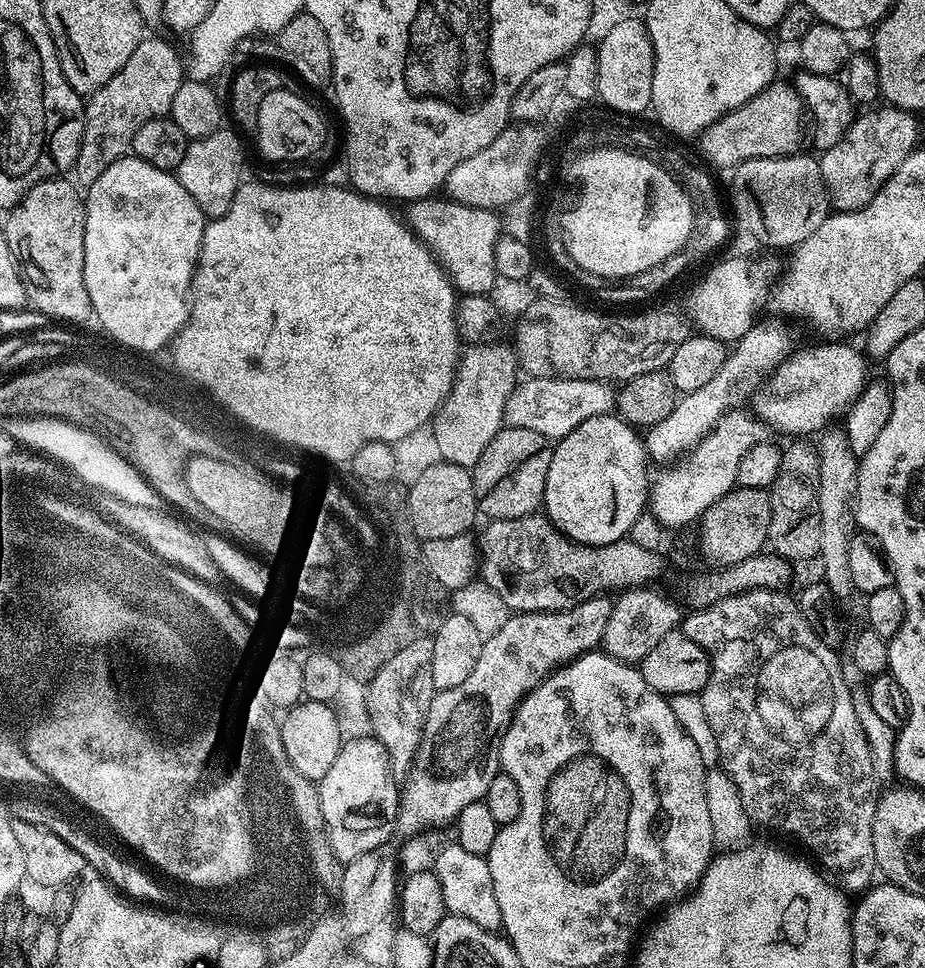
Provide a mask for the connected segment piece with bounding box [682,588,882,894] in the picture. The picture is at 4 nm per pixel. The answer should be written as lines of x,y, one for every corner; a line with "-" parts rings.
757,588
753,592
739,592
737,596
728,596
719,600
713,608
692,610
683,617
682,631
690,642
702,646
708,653
708,681
704,691
699,693
706,719
714,732
715,741
720,755
719,767
738,786
742,806
746,806
746,814
753,825
761,824
772,832
785,832
796,840
801,840
818,861
819,867
825,873
831,874
838,881
839,887
849,893
860,894
877,879
878,869
874,858
874,810
880,801
882,780
876,775
871,761
870,746
863,732
862,723
854,712
854,702
851,701
852,688
844,677
844,668
840,665
837,649
830,647
810,626
810,622
800,613
800,605
780,590

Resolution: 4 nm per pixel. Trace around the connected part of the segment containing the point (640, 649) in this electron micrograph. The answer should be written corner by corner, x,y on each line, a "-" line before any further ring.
651,587
630,588
615,597
610,610
610,622
606,622
606,634
602,641
603,651
616,660
626,664
639,665
641,660
666,638
681,623
682,612
679,612
670,601

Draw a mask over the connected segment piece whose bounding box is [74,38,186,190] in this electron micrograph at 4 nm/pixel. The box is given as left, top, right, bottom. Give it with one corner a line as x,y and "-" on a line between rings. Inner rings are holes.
146,38
138,42
126,66
122,66
122,70
118,70
106,86
87,97
82,146
78,150
74,169
75,183
81,189
88,189
102,175
102,170
106,170
106,166
131,153
134,134
138,134
141,126
171,113
174,94
185,78
185,61
180,61
179,54
166,41

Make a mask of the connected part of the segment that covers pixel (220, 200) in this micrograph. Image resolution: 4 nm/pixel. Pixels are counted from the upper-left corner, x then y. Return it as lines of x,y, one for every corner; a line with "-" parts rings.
221,126
202,138
189,140
186,155
174,173
186,194
190,194
194,202
198,202
198,206
208,218
221,216
226,214
226,210
230,210
230,202
242,183
240,175
244,172
244,148
240,145
241,137
229,128

